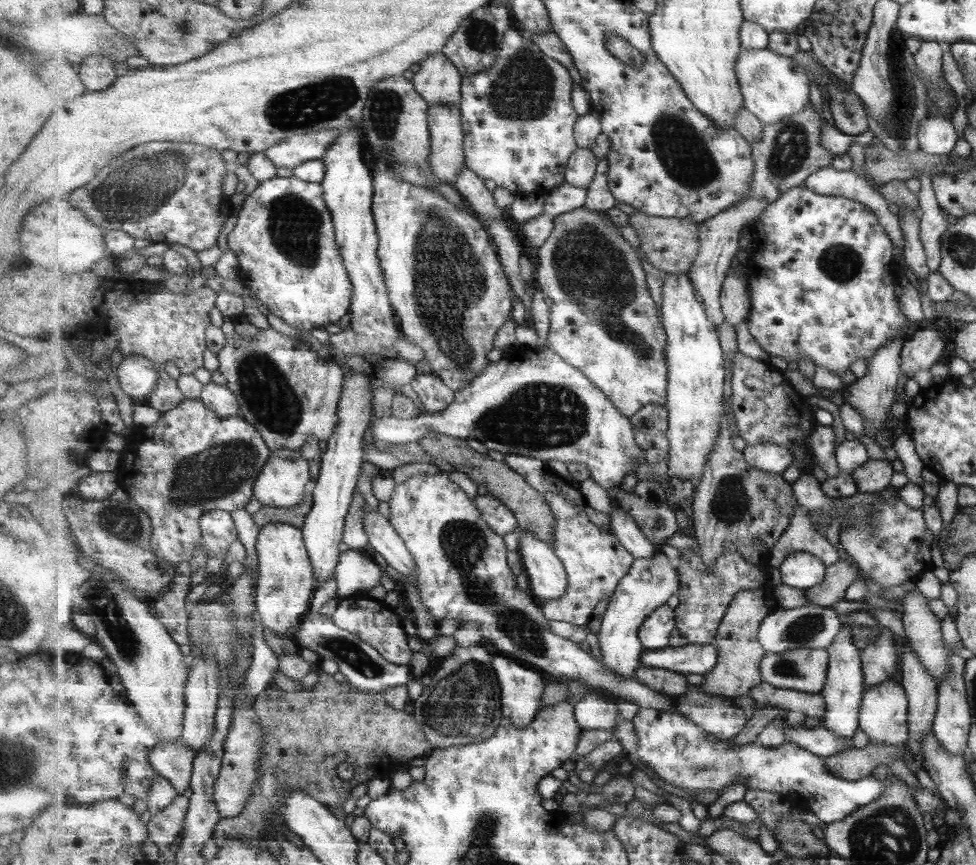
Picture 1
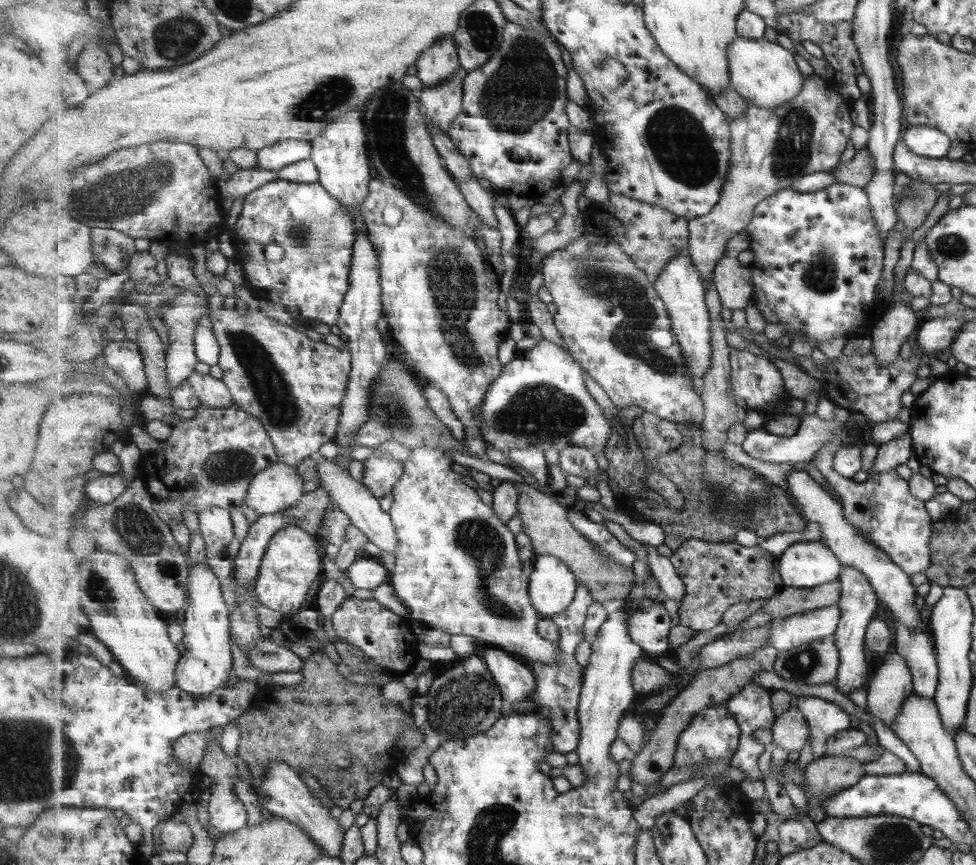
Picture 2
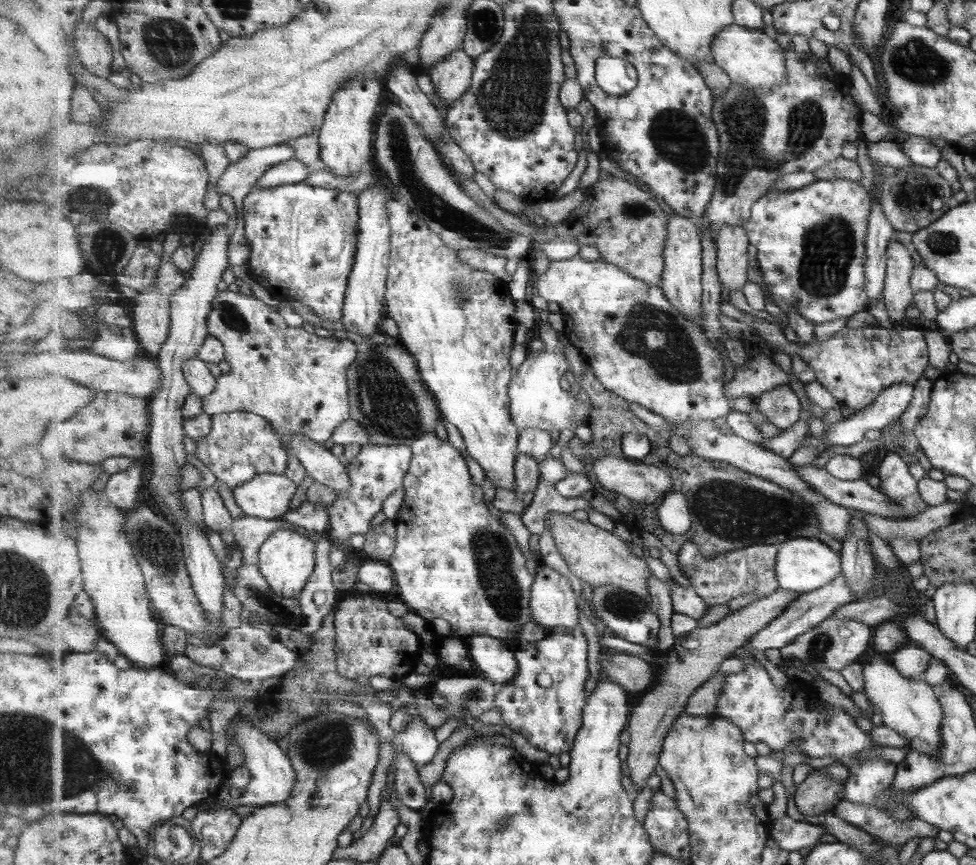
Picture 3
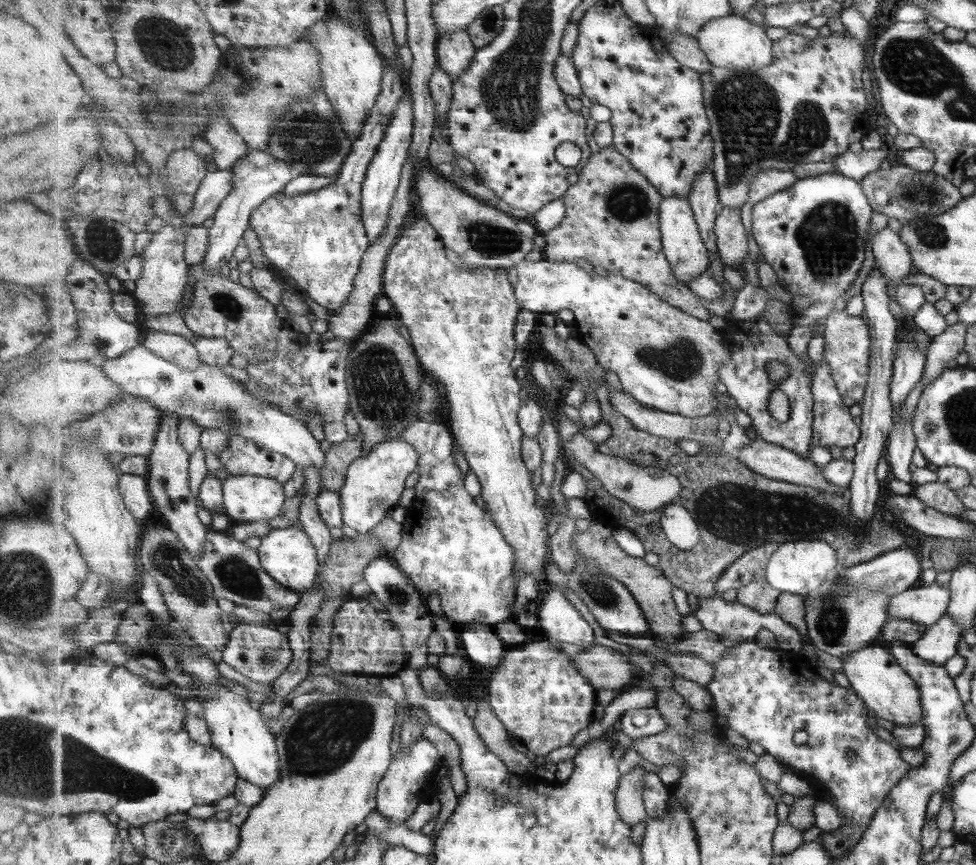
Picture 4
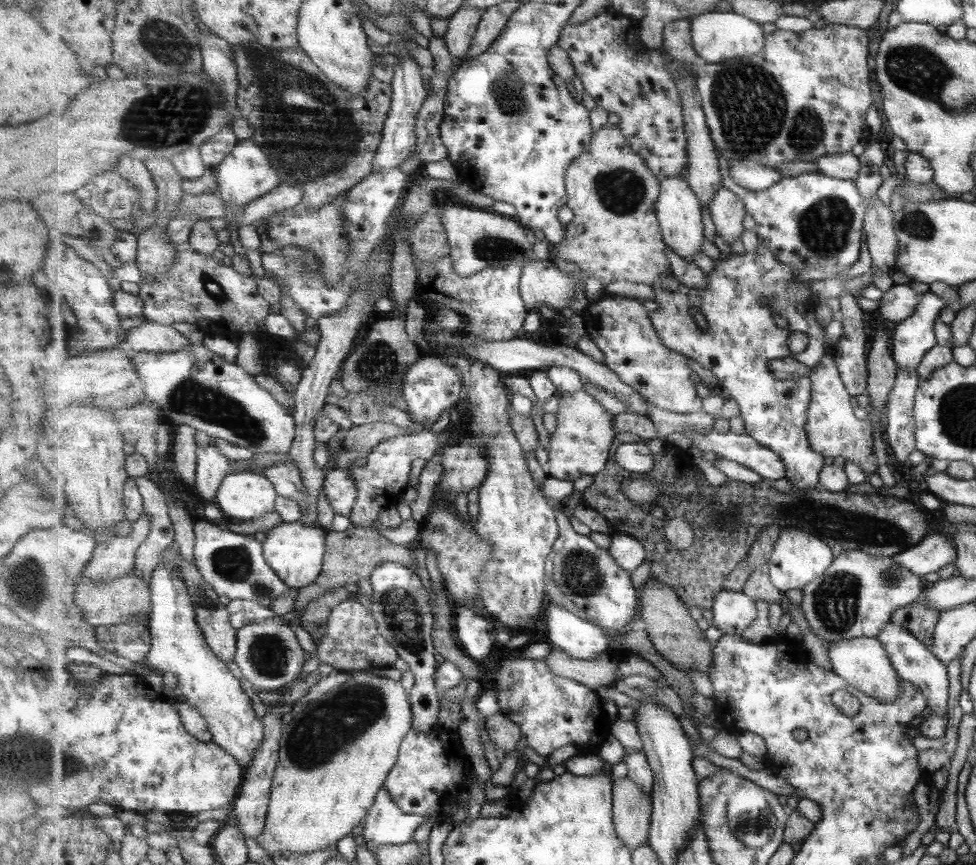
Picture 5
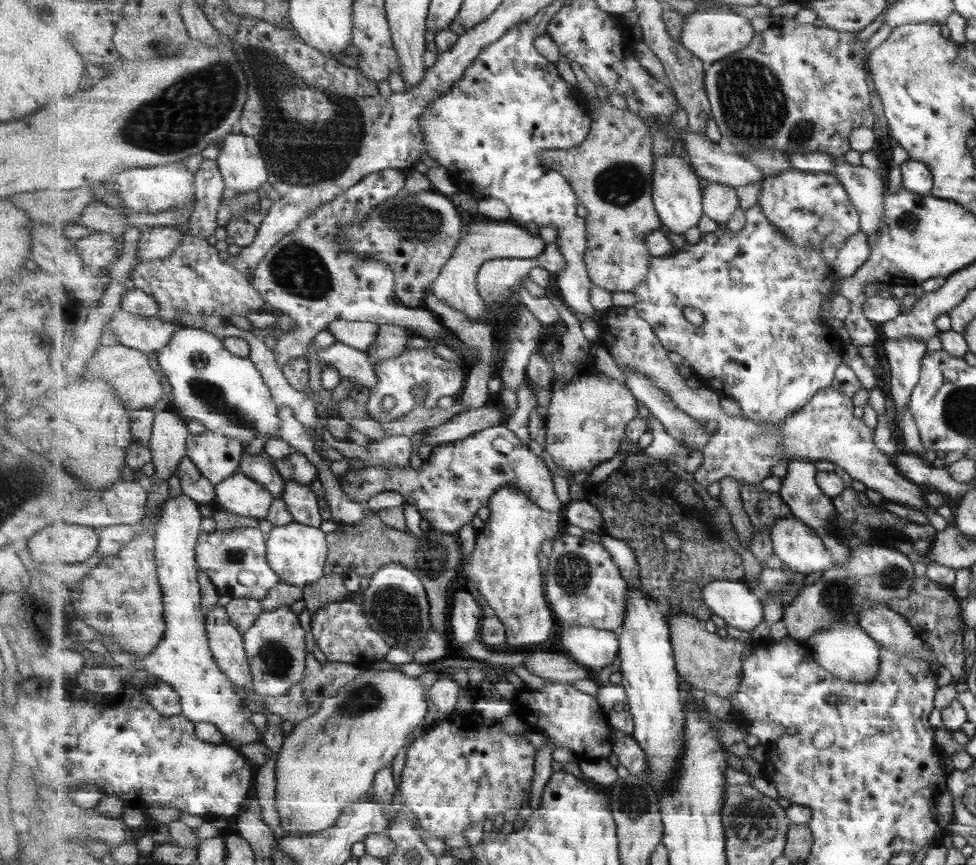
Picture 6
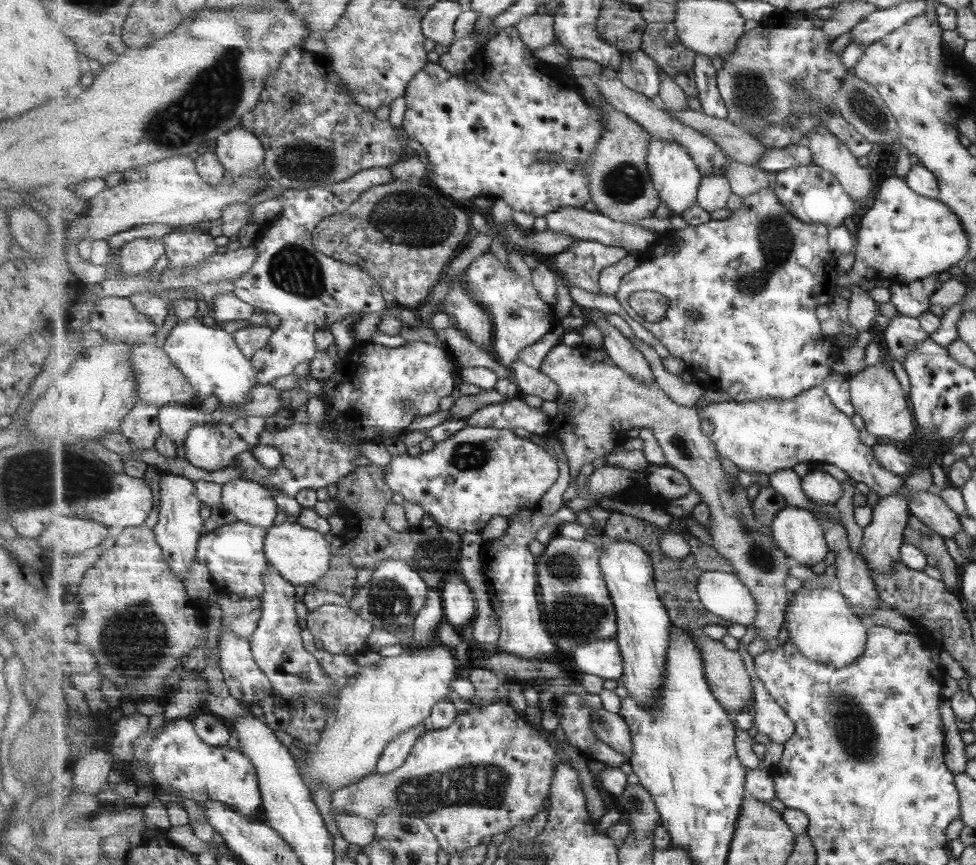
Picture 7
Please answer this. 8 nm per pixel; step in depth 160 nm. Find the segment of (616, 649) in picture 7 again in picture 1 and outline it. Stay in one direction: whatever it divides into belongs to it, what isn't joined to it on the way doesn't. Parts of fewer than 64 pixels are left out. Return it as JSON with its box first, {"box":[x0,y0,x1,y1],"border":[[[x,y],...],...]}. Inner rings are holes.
{"box":[518,530,569,603],"border":[[[522,530],[518,548],[533,598],[544,603],[565,596],[569,576],[554,547],[531,531]]]}

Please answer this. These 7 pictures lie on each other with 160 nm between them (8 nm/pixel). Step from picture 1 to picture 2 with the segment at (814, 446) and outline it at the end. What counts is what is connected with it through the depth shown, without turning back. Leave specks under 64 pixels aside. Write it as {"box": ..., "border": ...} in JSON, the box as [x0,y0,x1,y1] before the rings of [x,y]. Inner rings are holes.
{"box":[814,441,932,577],"border":[[[841,441],[827,443],[826,447],[816,452],[814,464],[828,484],[840,495],[845,518],[857,529],[860,536],[864,536],[878,546],[881,552],[888,554],[891,562],[897,564],[907,577],[925,573],[931,562],[929,544],[932,521],[928,511],[924,509],[924,502],[913,498],[908,490],[908,481],[898,477],[894,470],[885,474],[874,474],[860,483],[841,476],[836,471],[834,460],[843,446],[845,445]]]}

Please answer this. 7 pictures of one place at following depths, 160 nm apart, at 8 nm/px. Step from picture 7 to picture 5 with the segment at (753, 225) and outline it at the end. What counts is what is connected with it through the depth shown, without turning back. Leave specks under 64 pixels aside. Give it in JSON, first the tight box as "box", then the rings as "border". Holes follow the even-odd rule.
{"box":[650,245,832,491],"border":[[[764,245],[755,252],[744,254],[722,255],[721,262],[708,274],[708,288],[691,288],[685,286],[673,271],[654,282],[652,288],[655,292],[653,300],[659,306],[650,312],[655,322],[656,329],[664,343],[674,351],[696,361],[705,369],[713,372],[719,382],[717,386],[726,388],[730,396],[738,403],[742,420],[745,422],[746,432],[761,444],[772,448],[781,455],[786,462],[787,479],[793,484],[792,490],[808,491],[821,488],[821,472],[825,468],[825,456],[813,450],[807,430],[809,409],[812,405],[813,383],[810,376],[785,381],[775,378],[769,369],[769,362],[777,358],[795,358],[805,364],[811,370],[817,370],[821,362],[832,354],[832,344],[825,341],[825,329],[820,327],[816,319],[816,307],[820,299],[812,293],[807,282],[795,281],[795,268],[787,266]],[[700,307],[709,323],[709,330],[703,332],[697,326],[697,322],[691,317],[691,308]],[[773,313],[783,316],[788,322],[787,328],[779,328],[775,324]],[[793,332],[806,332],[809,335],[809,343],[800,352],[792,349],[790,336]]]}

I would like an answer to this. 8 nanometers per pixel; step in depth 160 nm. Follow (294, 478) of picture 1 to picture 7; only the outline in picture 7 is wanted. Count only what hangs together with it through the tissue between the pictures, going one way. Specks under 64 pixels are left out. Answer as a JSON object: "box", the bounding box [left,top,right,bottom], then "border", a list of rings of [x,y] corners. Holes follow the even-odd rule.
{"box":[222,477,280,529],"border":[[[243,477],[227,481],[222,506],[241,522],[269,529],[279,514],[280,506],[265,485]]]}

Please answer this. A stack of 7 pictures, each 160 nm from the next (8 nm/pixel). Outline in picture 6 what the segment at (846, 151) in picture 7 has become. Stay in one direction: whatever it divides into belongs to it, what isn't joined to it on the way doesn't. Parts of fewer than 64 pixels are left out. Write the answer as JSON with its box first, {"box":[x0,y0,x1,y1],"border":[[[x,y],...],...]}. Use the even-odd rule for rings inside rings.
{"box":[833,156,885,236],"border":[[[844,156],[835,158],[835,170],[833,174],[846,186],[852,201],[859,211],[860,230],[863,234],[870,236],[879,229],[881,225],[881,215],[883,215],[883,201],[885,192],[883,191],[883,182],[881,174],[872,169],[862,168],[861,166],[851,166],[845,162]]]}

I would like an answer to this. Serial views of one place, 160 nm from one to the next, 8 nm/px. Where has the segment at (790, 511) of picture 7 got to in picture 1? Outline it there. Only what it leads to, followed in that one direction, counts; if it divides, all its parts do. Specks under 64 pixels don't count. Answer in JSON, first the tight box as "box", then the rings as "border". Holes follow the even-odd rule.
{"box":[778,552,827,591],"border":[[[794,552],[778,568],[785,585],[809,591],[821,585],[827,574],[827,564],[808,552]]]}

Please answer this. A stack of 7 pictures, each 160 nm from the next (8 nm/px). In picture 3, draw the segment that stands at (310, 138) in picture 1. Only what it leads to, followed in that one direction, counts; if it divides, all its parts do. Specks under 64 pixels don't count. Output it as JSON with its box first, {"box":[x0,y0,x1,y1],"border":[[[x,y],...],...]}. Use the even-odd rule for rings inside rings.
{"box":[216,144,295,212],"border":[[[288,144],[253,150],[243,161],[232,163],[225,174],[218,180],[216,192],[227,194],[234,200],[241,212],[244,196],[256,186],[256,182],[268,170],[295,159],[295,150]]]}

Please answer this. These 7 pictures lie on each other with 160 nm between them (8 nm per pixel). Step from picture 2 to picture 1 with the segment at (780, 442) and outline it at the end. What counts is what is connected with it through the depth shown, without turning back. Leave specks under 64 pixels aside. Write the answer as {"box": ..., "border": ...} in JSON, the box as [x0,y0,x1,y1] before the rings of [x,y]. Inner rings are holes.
{"box":[744,442,794,474],"border":[[[774,442],[748,446],[744,455],[751,468],[771,474],[784,473],[794,461],[793,453],[788,448]]]}

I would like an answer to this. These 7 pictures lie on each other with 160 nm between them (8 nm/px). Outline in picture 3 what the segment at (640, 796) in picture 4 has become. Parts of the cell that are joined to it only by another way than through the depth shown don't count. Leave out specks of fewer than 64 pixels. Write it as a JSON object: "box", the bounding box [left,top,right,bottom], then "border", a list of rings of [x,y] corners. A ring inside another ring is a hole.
{"box":[626,590,799,794],"border":[[[777,590],[770,596],[758,598],[755,602],[747,604],[743,610],[733,615],[728,614],[709,628],[695,628],[677,639],[677,644],[668,652],[668,667],[663,673],[661,682],[653,685],[645,692],[640,702],[634,704],[630,716],[627,730],[631,734],[631,741],[626,773],[635,785],[636,794],[647,787],[647,778],[660,765],[660,756],[667,735],[677,719],[686,711],[689,698],[695,694],[695,690],[709,681],[725,660],[734,656],[735,649],[742,649],[753,635],[767,628],[773,620],[787,611],[799,599],[799,596],[795,592]]]}

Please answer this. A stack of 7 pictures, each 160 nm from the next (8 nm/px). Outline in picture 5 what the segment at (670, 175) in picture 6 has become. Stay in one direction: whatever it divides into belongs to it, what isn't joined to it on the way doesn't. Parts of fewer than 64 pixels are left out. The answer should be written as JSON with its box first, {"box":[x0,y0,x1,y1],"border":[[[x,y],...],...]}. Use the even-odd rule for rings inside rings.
{"box":[656,176,705,262],"border":[[[670,176],[660,185],[661,194],[656,204],[656,214],[660,220],[665,244],[687,262],[695,262],[695,256],[703,250],[703,244],[705,244],[702,204],[688,181],[681,176],[679,178]]]}

